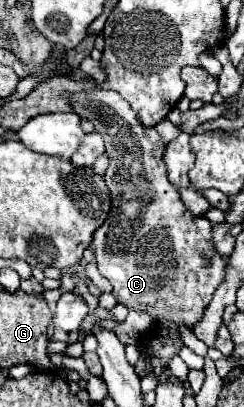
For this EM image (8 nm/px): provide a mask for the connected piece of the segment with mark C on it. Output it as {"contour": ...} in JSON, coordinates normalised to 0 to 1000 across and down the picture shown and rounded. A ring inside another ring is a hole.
{"contour":[[[336,219],[320,224],[320,233],[287,233],[287,258],[303,278],[320,278],[336,292],[361,292],[426,337],[434,381],[451,386],[426,440],[459,474],[459,518],[434,548],[385,572],[377,592],[402,666],[467,700],[459,725],[484,744],[516,749],[525,759],[566,759],[623,774],[631,803],[607,813],[598,833],[582,833],[582,848],[590,862],[623,872],[607,882],[631,912],[656,921],[689,902],[697,882],[730,872],[730,857],[754,848],[738,838],[738,799],[787,813],[803,789],[820,789],[828,764],[861,744],[885,705],[918,690],[926,636],[885,617],[869,597],[869,548],[844,533],[795,533],[746,499],[738,474],[689,445],[680,405],[664,396],[680,351],[656,342],[639,317],[590,312],[533,258],[484,229],[443,219]],[[672,794],[689,794],[680,833],[664,833]]]}

